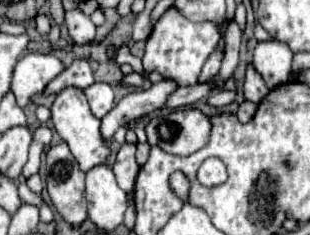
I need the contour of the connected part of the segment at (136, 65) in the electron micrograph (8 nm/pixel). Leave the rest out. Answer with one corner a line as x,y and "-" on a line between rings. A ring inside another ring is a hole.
121,45
119,53
117,53
117,63
129,63
133,69
137,69
139,73
143,73
143,67
141,67
139,59
135,59
135,57
131,55
131,51
129,51
127,45

